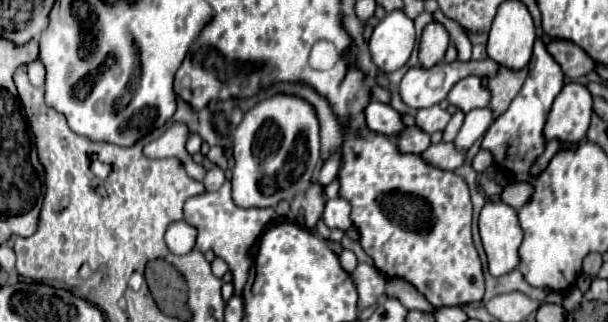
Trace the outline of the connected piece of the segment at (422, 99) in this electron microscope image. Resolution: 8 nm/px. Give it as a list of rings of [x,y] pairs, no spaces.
[[[490,58],[480,60],[480,62],[440,62],[434,68],[420,68],[414,66],[406,72],[406,76],[400,82],[400,98],[410,106],[410,108],[430,108],[434,104],[440,104],[446,100],[448,92],[456,82],[460,82],[466,76],[494,76],[498,70],[498,64],[492,62]]]

